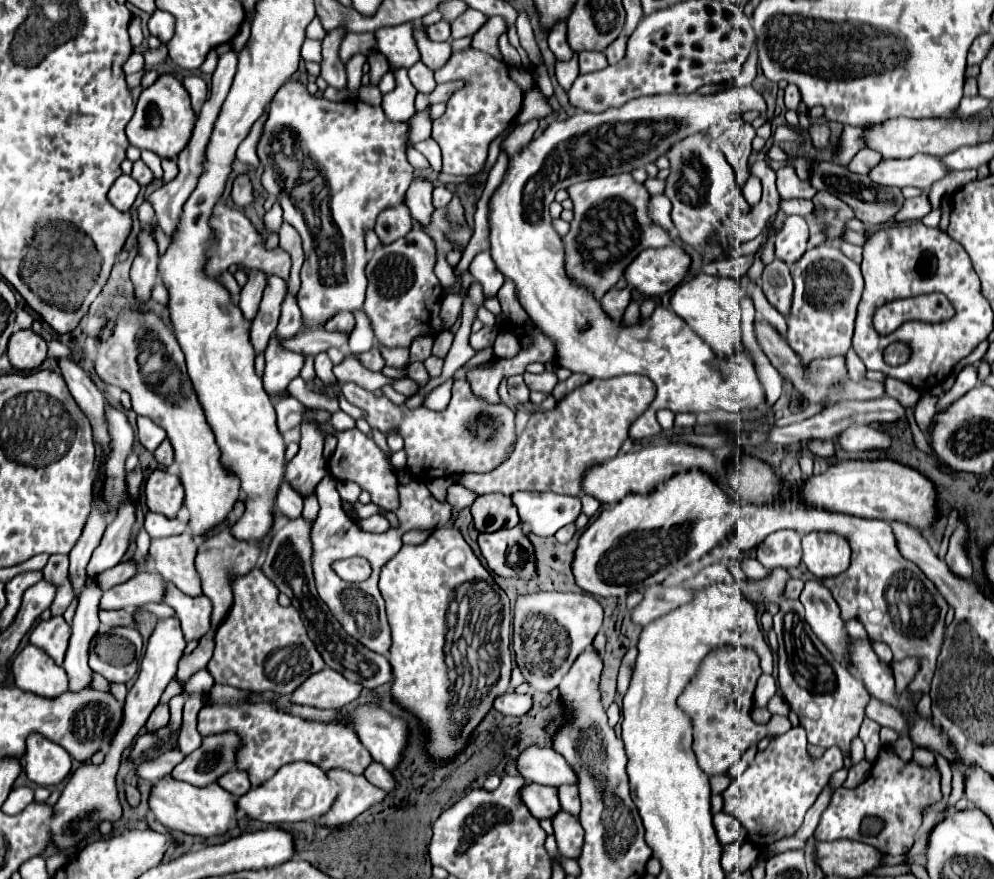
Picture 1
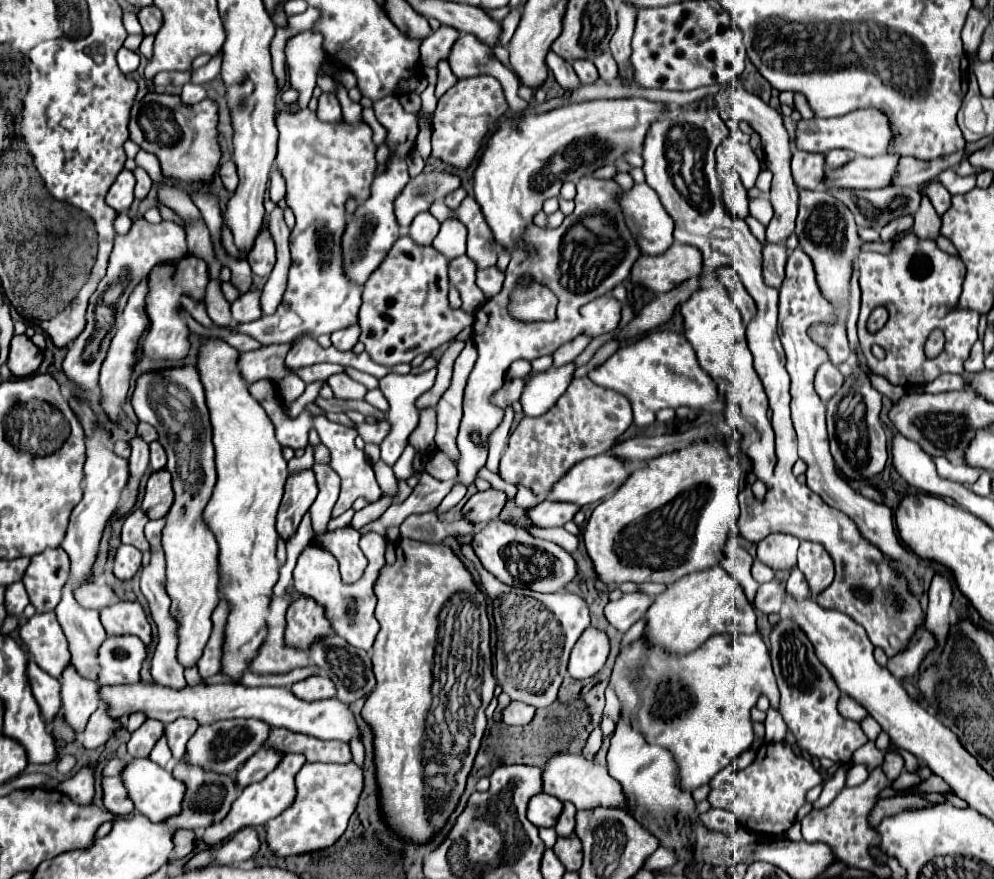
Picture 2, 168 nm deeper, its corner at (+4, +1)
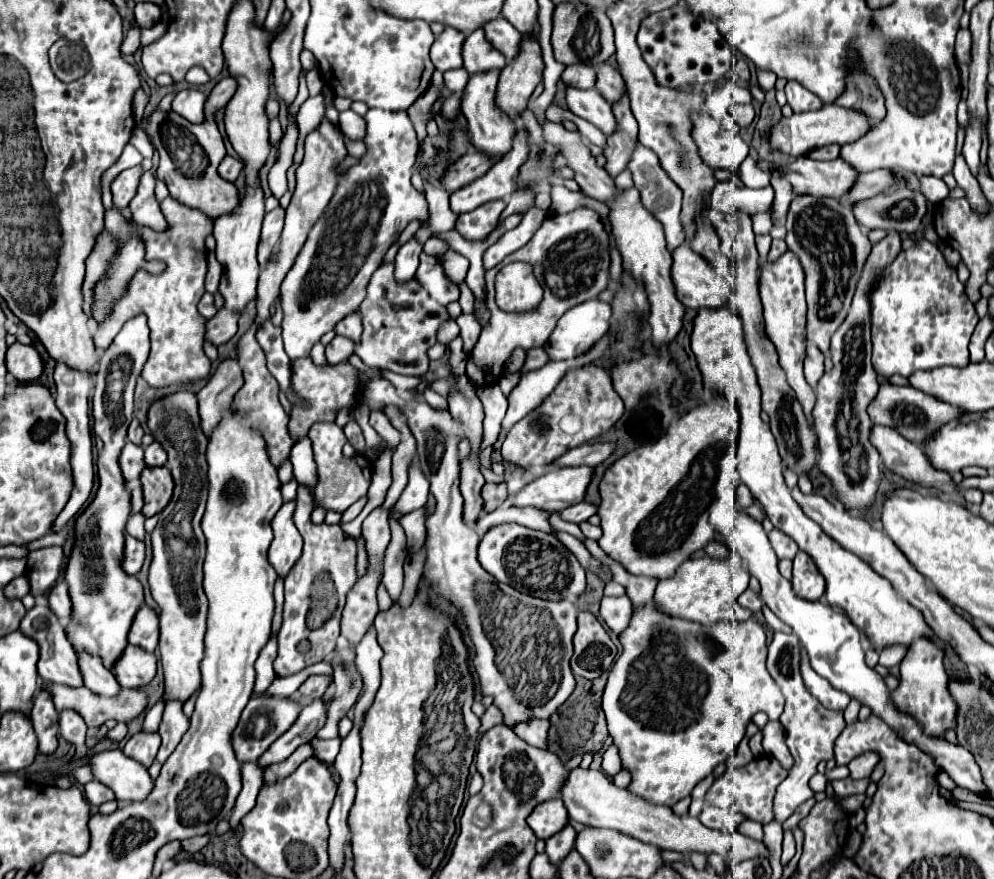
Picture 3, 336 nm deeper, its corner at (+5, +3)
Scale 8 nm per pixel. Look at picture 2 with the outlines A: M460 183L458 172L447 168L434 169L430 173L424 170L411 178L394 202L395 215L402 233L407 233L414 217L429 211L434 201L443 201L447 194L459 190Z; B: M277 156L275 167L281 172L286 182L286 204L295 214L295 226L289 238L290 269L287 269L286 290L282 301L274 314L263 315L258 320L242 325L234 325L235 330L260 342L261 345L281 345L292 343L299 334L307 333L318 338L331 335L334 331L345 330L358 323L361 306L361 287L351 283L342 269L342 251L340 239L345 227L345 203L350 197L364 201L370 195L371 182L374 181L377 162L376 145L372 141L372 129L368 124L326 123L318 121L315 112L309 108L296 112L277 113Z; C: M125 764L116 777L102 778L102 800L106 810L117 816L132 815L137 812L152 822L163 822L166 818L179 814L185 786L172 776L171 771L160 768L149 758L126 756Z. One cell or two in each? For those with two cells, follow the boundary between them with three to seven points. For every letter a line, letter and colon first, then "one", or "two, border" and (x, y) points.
A: one
B: one
C: two, border (119, 776), (119, 780), (126, 790), (126, 796), (132, 802), (133, 808), (136, 811)

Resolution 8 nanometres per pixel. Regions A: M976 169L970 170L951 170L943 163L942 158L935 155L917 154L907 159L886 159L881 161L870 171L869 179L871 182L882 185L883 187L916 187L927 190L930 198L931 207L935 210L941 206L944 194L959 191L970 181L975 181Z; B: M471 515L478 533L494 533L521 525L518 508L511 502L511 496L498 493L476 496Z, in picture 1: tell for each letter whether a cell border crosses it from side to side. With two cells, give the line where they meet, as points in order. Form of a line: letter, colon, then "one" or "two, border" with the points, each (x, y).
A: two, border (951, 171), (937, 180), (928, 190)
B: one

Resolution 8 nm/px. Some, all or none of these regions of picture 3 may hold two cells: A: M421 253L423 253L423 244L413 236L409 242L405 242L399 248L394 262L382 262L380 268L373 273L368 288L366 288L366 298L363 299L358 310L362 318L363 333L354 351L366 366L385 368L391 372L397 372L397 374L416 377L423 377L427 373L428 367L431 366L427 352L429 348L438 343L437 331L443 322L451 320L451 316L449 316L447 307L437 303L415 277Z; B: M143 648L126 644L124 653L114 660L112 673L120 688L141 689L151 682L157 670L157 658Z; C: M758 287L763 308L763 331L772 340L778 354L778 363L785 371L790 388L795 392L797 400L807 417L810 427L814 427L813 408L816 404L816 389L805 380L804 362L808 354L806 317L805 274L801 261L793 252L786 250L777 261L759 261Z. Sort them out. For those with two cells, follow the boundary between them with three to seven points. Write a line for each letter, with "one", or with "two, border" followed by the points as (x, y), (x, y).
A: two, border (394, 262), (393, 275), (399, 282), (404, 282), (414, 277)
B: one
C: one

